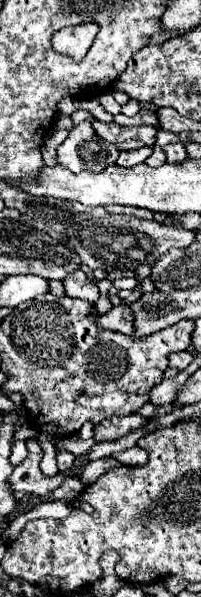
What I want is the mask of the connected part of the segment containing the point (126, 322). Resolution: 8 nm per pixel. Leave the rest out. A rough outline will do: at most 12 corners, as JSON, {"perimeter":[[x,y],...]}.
{"perimeter":[[115,306],[99,316],[99,326],[133,334],[133,312]]}

